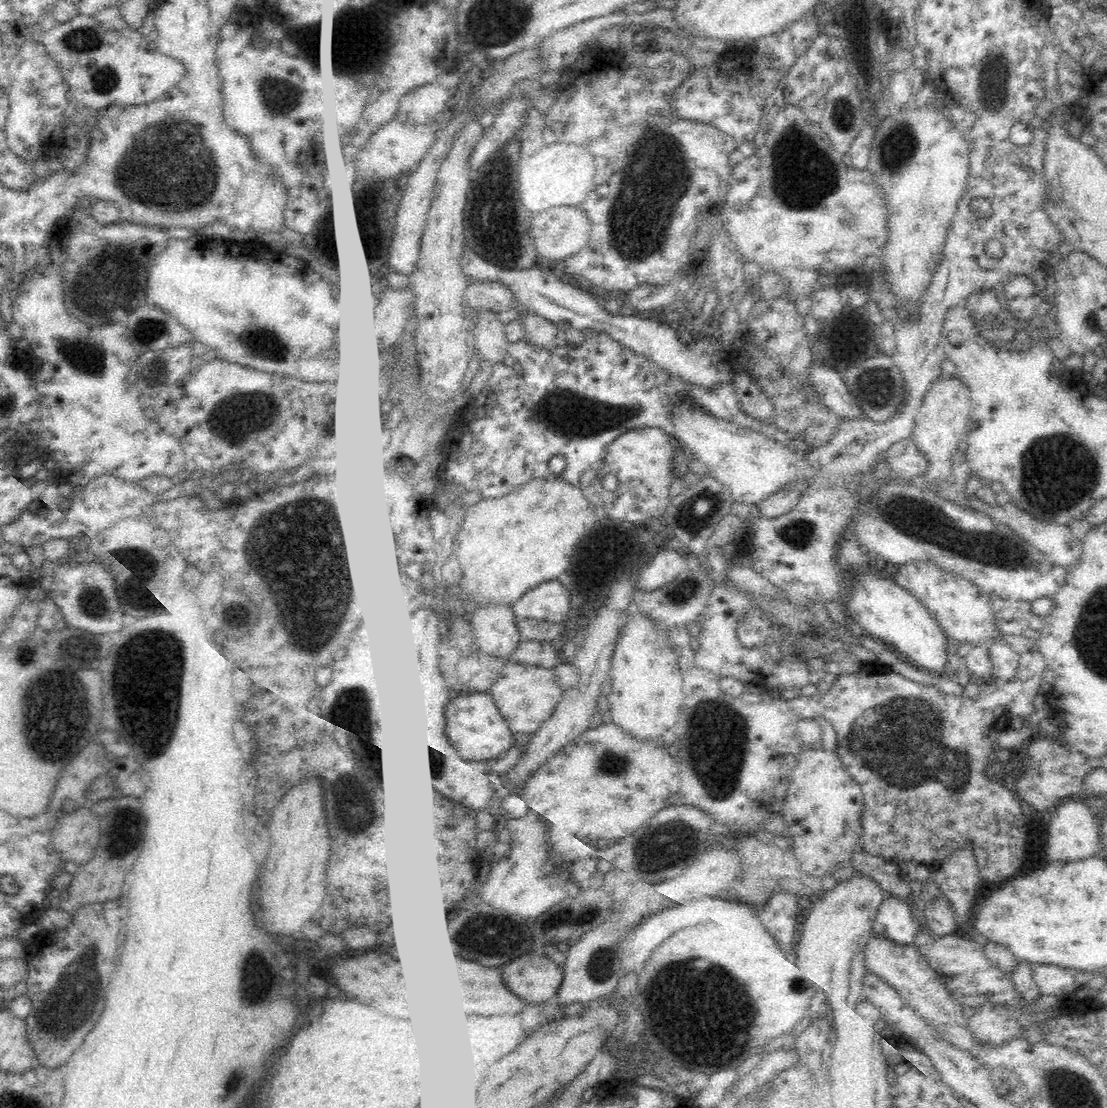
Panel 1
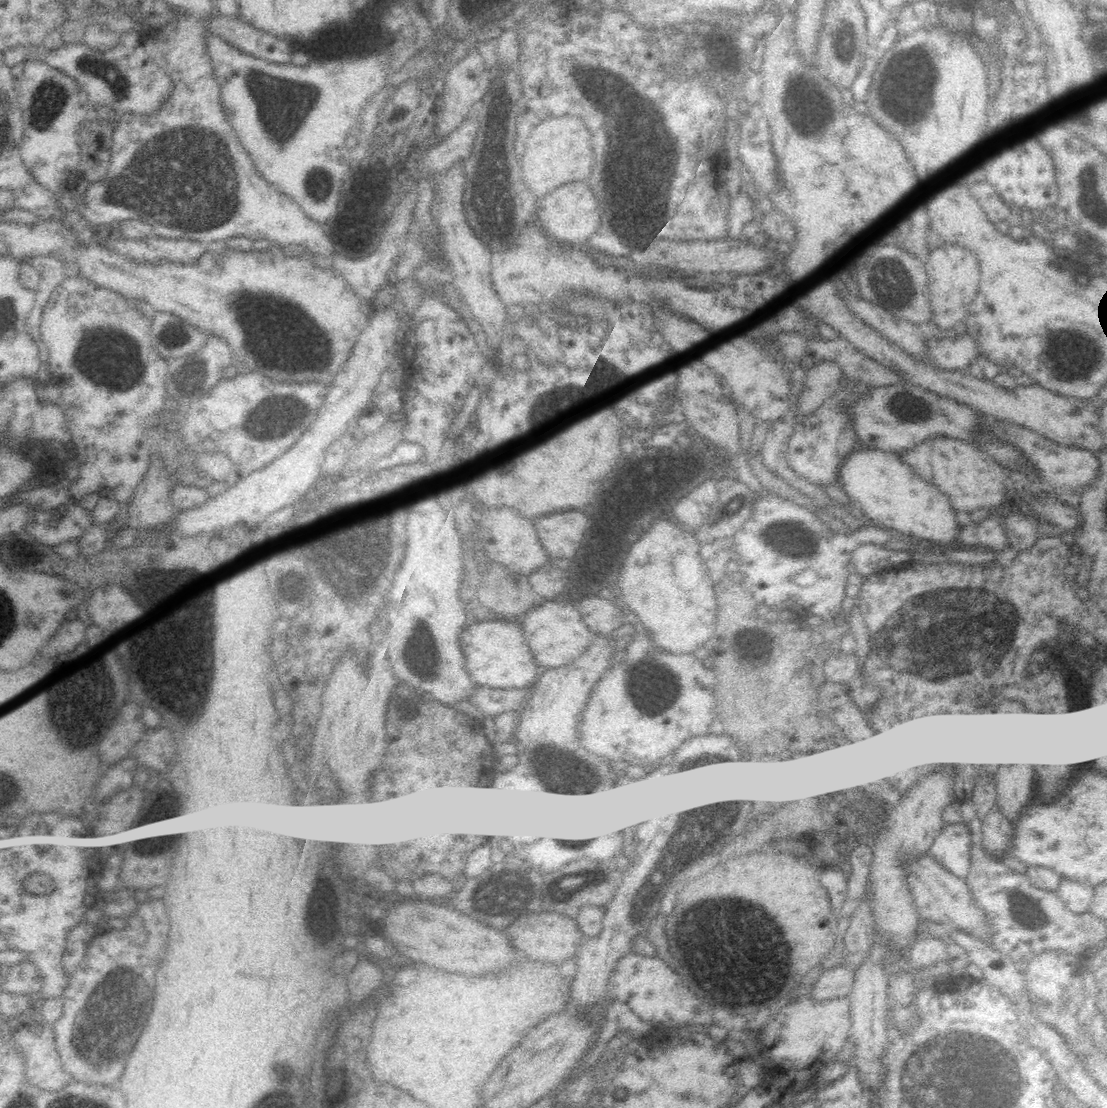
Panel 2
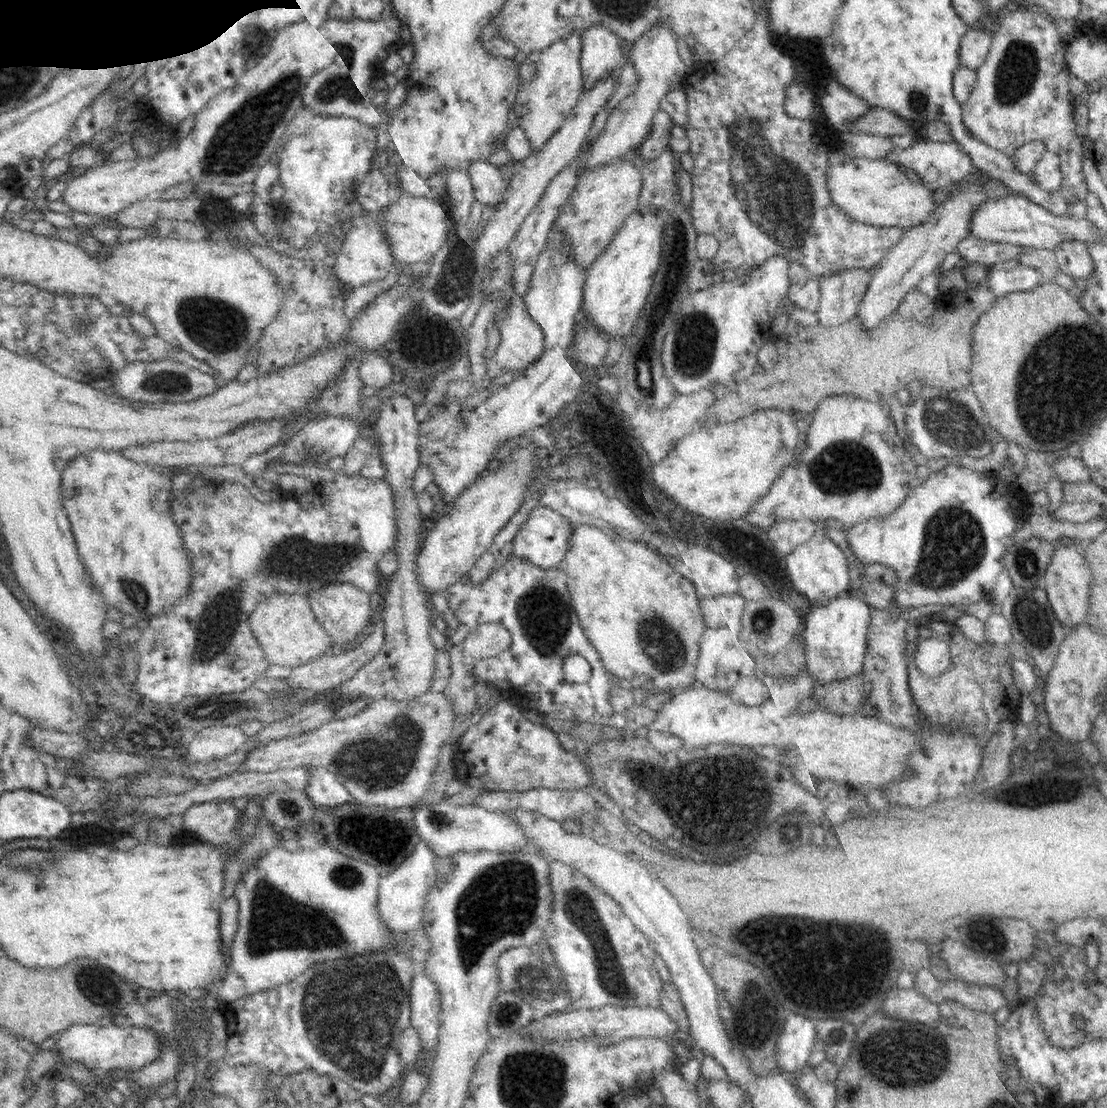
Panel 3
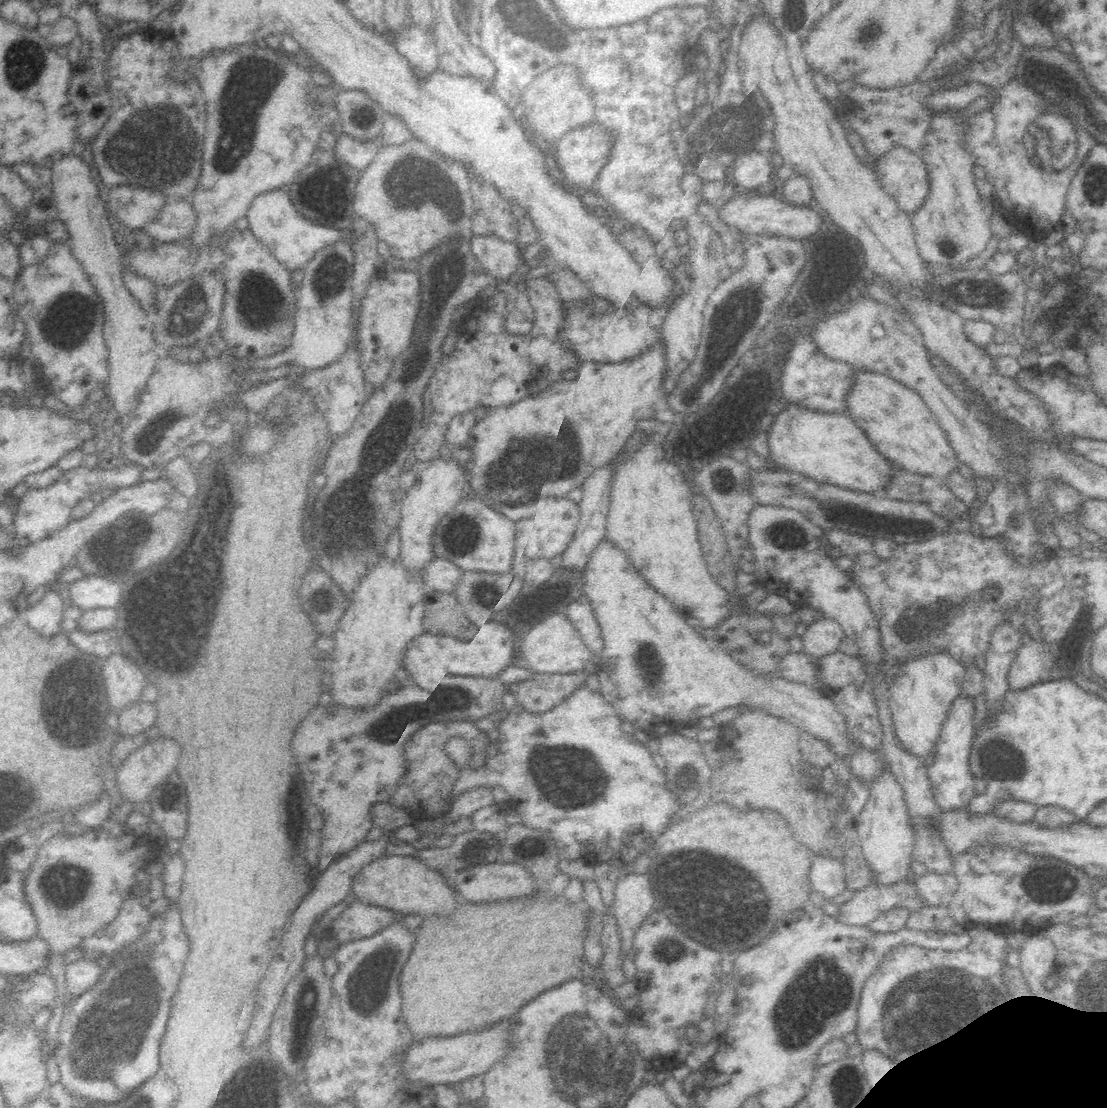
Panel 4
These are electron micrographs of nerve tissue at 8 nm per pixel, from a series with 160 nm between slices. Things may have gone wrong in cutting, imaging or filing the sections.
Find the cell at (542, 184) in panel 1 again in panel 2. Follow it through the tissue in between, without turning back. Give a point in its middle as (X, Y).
(559, 152)

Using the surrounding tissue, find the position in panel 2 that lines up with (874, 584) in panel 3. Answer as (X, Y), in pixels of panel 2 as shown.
(536, 692)

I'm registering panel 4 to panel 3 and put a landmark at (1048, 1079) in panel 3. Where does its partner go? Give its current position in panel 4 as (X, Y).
(17, 857)

